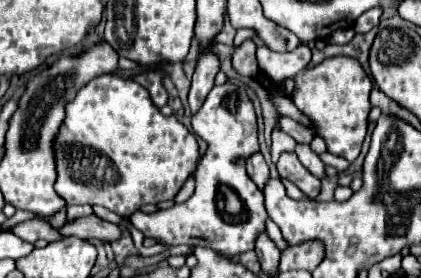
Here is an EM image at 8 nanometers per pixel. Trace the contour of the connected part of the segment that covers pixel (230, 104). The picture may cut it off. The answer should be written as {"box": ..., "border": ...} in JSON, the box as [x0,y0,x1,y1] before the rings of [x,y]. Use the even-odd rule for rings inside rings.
{"box":[130,83,266,259],"border":[[[224,83],[220,87],[214,87],[202,109],[192,117],[192,129],[196,135],[200,135],[204,141],[206,141],[206,153],[202,155],[202,161],[198,165],[198,171],[196,171],[196,191],[194,195],[182,203],[182,205],[174,205],[170,209],[164,209],[164,211],[156,211],[156,213],[142,213],[142,211],[136,211],[134,215],[130,215],[130,223],[140,231],[144,233],[144,237],[152,237],[156,239],[160,245],[188,245],[188,247],[204,247],[208,246],[212,251],[220,251],[220,255],[228,255],[228,259],[232,257],[238,257],[240,253],[244,251],[250,251],[254,247],[254,237],[264,231],[264,219],[266,219],[266,209],[264,209],[264,195],[260,189],[256,189],[254,181],[246,175],[246,159],[260,151],[258,147],[258,137],[256,137],[256,115],[254,115],[254,107],[252,107],[252,101],[248,99],[246,95],[246,89],[242,85],[236,85],[236,83]],[[220,185],[226,185],[230,189],[234,189],[244,205],[244,211],[246,211],[246,219],[244,221],[224,221],[222,223],[222,229],[220,229],[220,211],[216,209],[216,193],[218,193],[218,187]]]}

